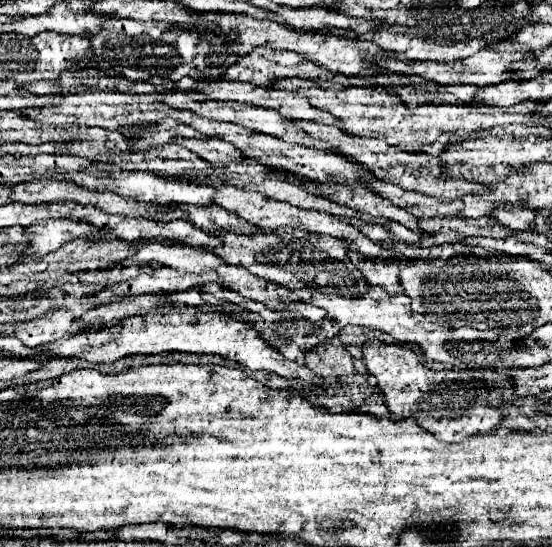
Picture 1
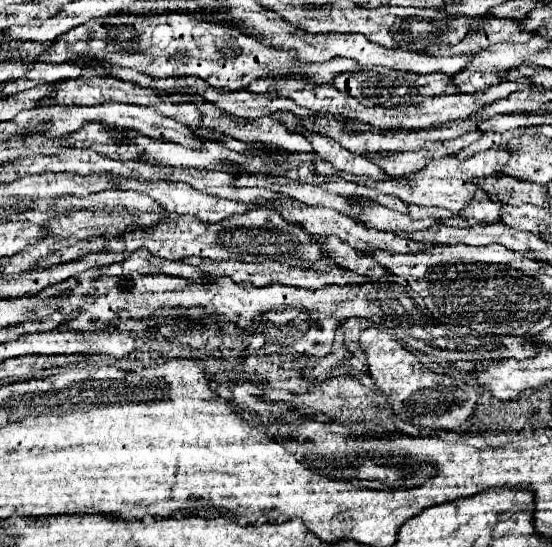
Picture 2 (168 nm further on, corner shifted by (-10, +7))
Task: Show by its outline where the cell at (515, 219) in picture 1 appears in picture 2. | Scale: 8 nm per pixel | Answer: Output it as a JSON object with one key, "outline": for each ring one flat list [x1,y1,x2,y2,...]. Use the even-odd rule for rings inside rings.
{"outline":[[478,189,474,196,474,202,459,212,459,215,466,220,478,220,478,222,486,222,486,224,494,224,494,222,500,222,502,218,502,208,506,204,498,204,494,200,490,200,482,189]]}

